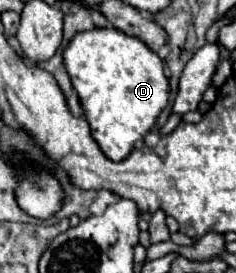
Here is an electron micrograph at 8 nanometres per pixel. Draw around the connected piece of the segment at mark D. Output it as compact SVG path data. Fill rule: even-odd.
M93 28L87 32L79 32L71 38L67 48L63 50L63 66L71 78L73 88L79 94L83 114L91 126L91 134L101 146L103 154L113 162L125 160L133 148L137 148L143 138L155 126L159 114L169 102L169 78L165 76L163 60L139 38L127 36L117 28Z

